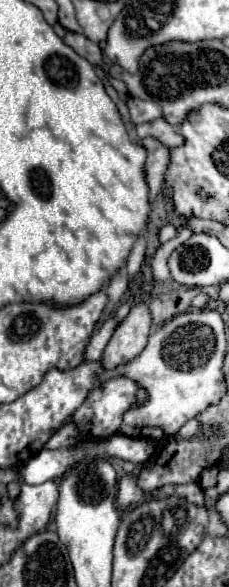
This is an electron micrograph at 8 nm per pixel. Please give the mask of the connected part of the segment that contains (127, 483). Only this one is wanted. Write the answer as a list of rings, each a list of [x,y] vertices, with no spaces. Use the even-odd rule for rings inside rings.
[[[126,475],[120,479],[120,487],[118,487],[118,505],[124,509],[128,505],[134,505],[142,499],[142,489],[136,485],[136,477],[134,475]]]

